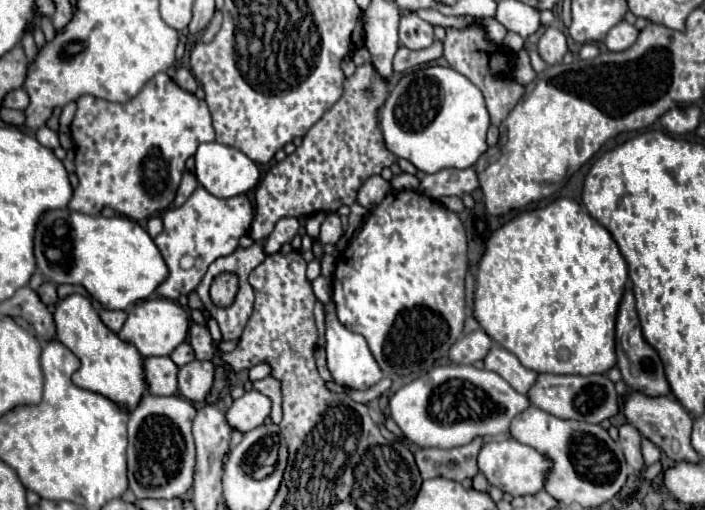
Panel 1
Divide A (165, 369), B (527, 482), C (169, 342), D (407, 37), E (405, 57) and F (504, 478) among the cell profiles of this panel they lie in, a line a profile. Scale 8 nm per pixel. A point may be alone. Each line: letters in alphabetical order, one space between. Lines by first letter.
A
B F
C
D
E

